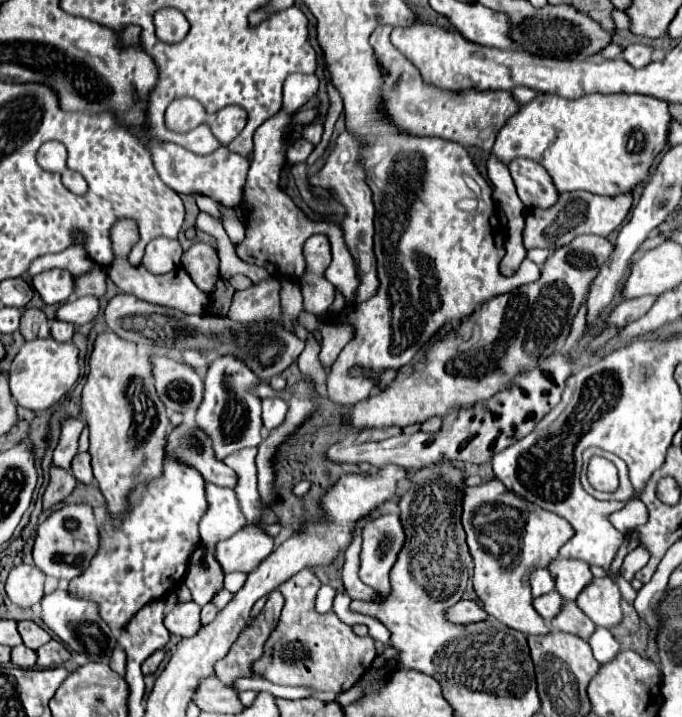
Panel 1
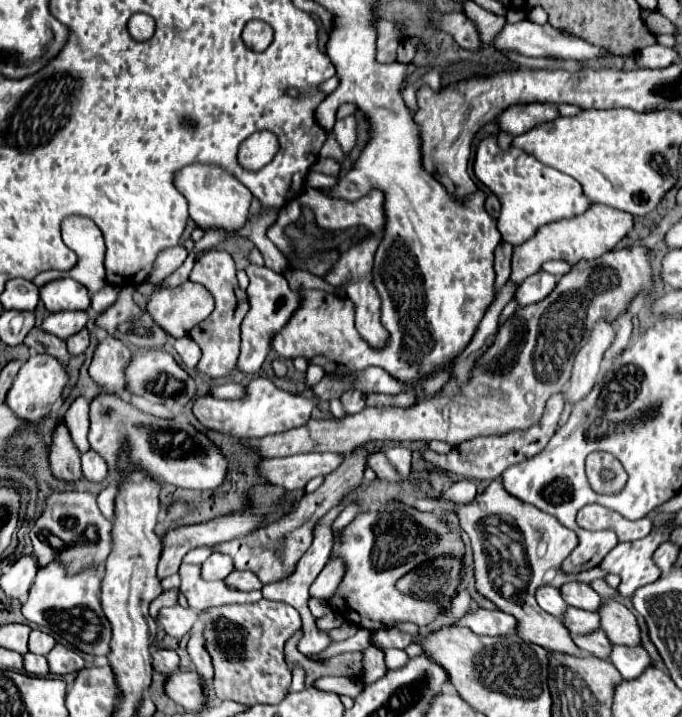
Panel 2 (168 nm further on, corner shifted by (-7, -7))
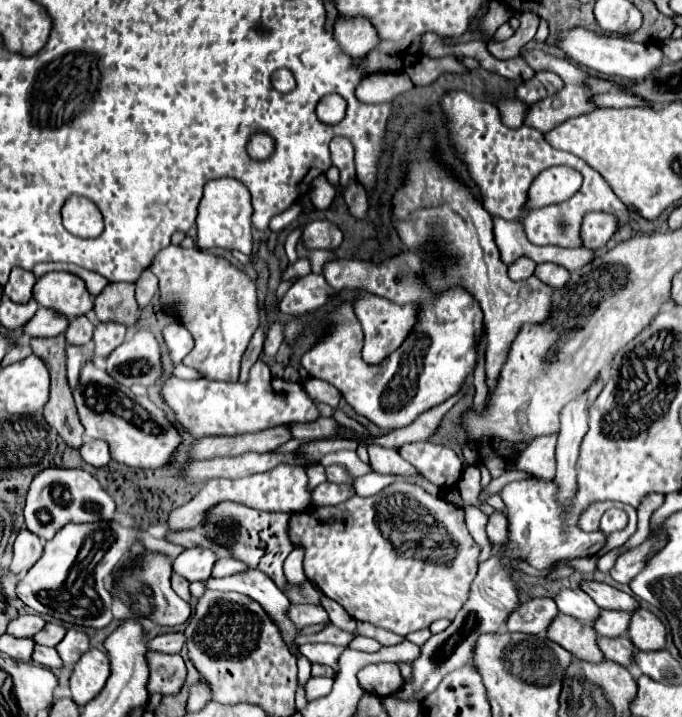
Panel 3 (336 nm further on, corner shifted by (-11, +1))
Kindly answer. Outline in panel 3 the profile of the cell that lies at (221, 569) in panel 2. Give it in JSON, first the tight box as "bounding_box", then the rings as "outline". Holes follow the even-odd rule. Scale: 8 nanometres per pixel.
{"bounding_box":[174,548,214,582],"outline":[[[188,548],[174,560],[174,572],[190,582],[210,578],[214,552],[210,548]]]}

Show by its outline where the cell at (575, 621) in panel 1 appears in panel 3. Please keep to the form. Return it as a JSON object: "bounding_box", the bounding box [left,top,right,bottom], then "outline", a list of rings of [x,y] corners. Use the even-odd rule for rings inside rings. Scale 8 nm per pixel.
{"bounding_box":[598,636,636,668],"outline":[[[622,636],[622,638],[616,638],[616,640],[608,640],[608,638],[598,638],[598,646],[600,650],[604,652],[606,660],[612,660],[624,668],[628,668],[632,662],[634,662],[634,654],[636,654],[636,648],[632,644],[630,638]]]}

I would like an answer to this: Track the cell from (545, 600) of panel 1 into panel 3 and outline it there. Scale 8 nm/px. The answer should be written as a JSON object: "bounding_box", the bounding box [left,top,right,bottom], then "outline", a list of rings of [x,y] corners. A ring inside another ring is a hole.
{"bounding_box":[594,610,630,638],"outline":[[[602,610],[600,620],[596,620],[596,624],[594,624],[594,630],[606,638],[618,638],[628,632],[628,624],[630,624],[630,612]]]}

